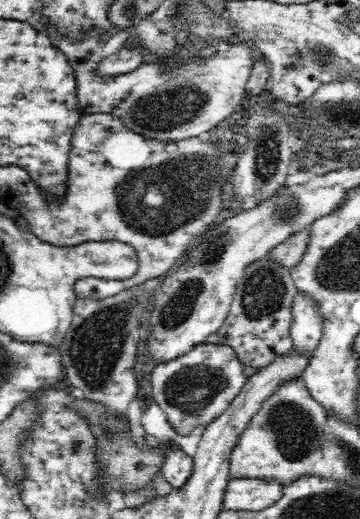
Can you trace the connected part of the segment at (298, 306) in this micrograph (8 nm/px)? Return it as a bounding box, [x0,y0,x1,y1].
[290,290,322,359]

